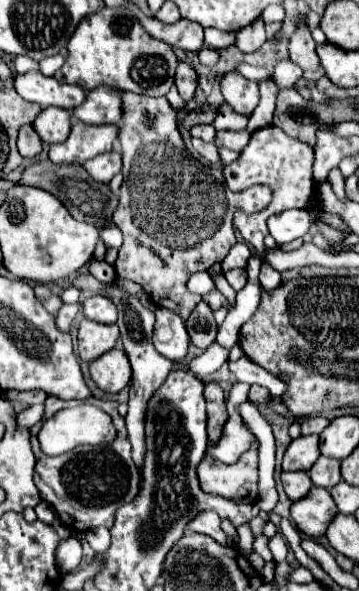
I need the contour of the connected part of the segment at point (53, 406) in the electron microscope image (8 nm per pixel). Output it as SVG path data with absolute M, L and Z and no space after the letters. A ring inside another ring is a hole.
M48 396L46 402L44 402L44 406L46 406L44 420L48 420L48 418L52 418L58 410L62 410L62 408L66 408L66 406L72 406L72 402L64 402L64 400L56 398L56 396Z

